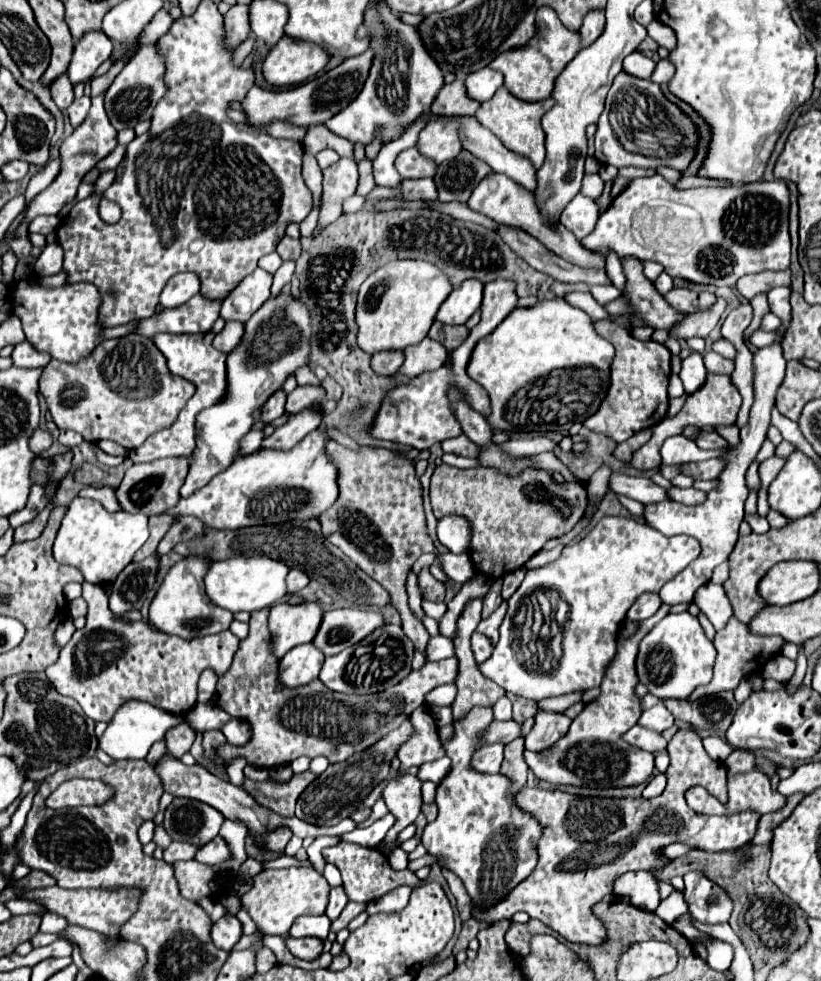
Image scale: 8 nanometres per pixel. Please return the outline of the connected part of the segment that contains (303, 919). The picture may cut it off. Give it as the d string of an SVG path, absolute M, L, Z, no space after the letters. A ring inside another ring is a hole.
M325 914L319 916L299 916L295 924L291 926L291 936L315 936L315 938L327 938L331 920Z

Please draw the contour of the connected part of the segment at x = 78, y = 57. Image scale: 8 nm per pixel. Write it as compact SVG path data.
M99 30L99 32L87 32L73 50L71 64L67 68L71 84L87 82L95 70L111 56L113 44L111 40Z

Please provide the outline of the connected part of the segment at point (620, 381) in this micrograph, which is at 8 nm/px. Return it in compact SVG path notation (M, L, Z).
M595 320L593 326L599 336L615 346L615 360L611 362L611 384L607 396L599 406L599 412L583 424L593 432L607 434L615 442L625 442L635 432L651 428L665 418L669 408L667 378L671 374L671 352L659 342L635 340L629 330L611 324L609 320Z

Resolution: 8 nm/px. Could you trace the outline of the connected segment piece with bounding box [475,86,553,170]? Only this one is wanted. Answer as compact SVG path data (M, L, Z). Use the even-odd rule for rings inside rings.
M501 86L499 92L495 92L495 96L491 100L481 104L475 118L485 128L489 128L503 142L503 146L511 148L511 152L515 152L515 154L527 156L527 160L531 160L531 164L535 164L535 168L539 170L545 160L545 132L541 128L541 116L551 106L553 106L553 98L547 98L541 102L523 102L523 100L511 96L505 86Z

